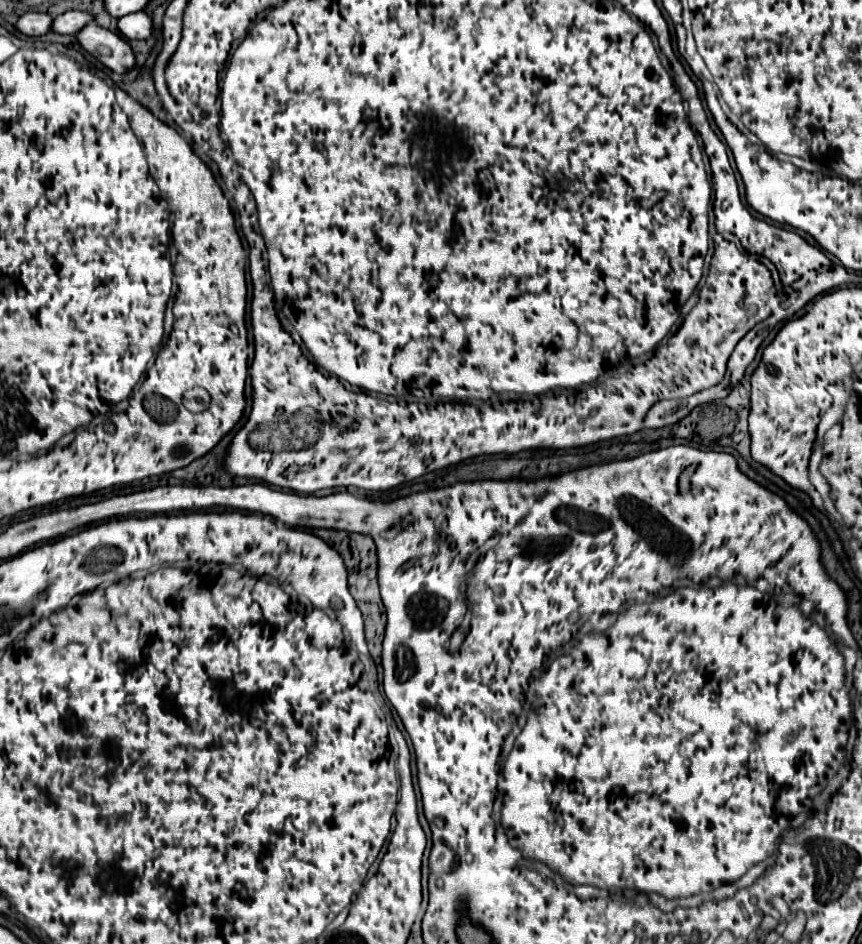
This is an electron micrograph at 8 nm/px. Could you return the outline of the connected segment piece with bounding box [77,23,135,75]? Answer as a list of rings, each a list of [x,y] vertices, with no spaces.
[[[91,23],[77,33],[77,39],[85,51],[97,57],[113,73],[129,73],[135,67],[135,53],[129,41],[119,33]]]

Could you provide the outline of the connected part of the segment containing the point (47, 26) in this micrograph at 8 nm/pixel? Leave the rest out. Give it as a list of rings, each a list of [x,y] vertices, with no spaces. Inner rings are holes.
[[[25,13],[23,17],[19,17],[17,21],[17,29],[29,37],[39,37],[51,31],[51,23],[53,17],[45,15],[45,13]]]

